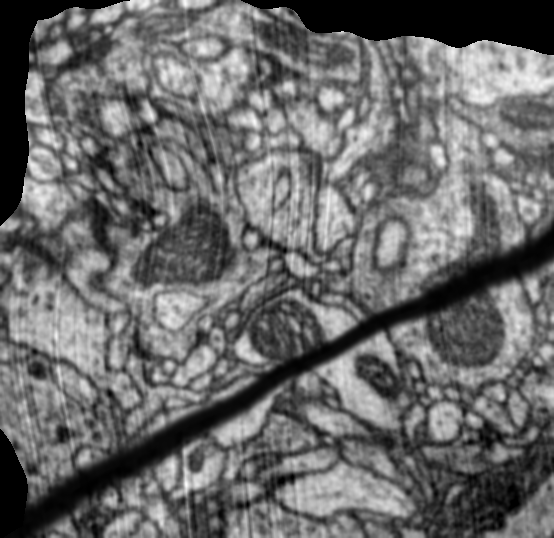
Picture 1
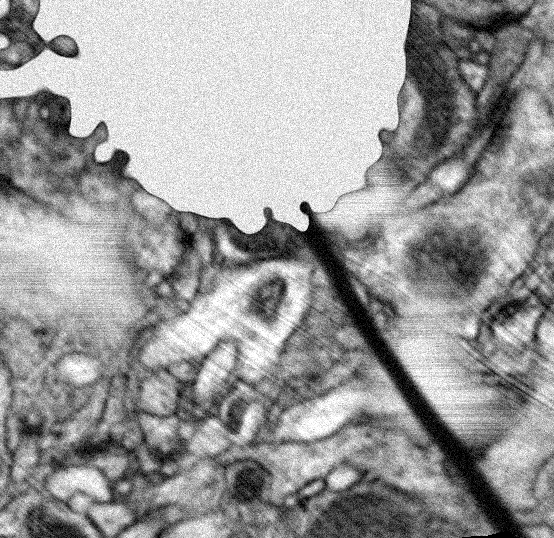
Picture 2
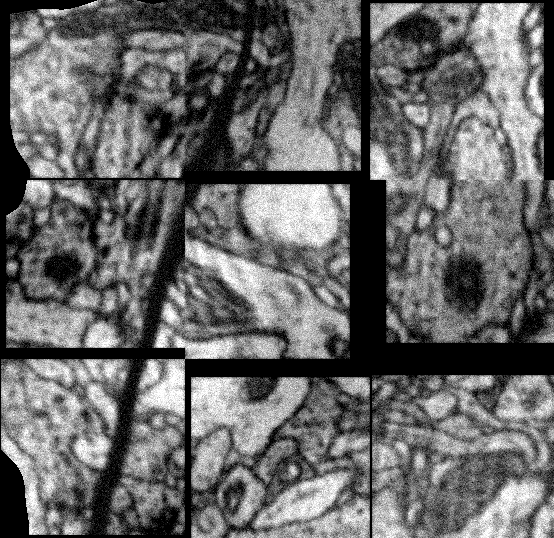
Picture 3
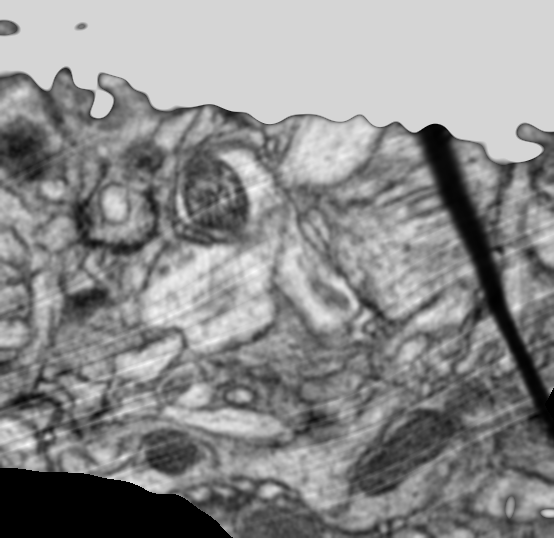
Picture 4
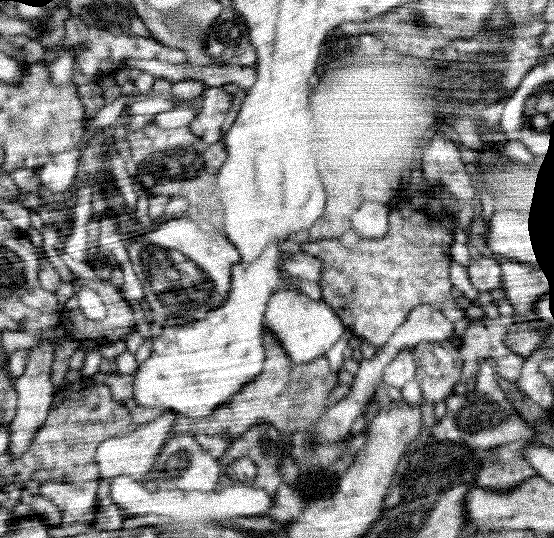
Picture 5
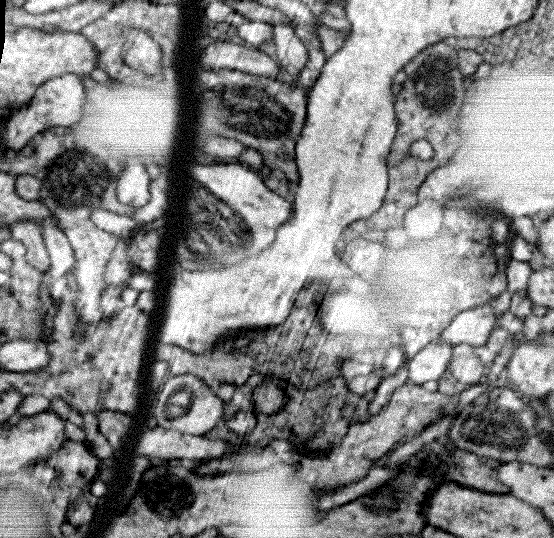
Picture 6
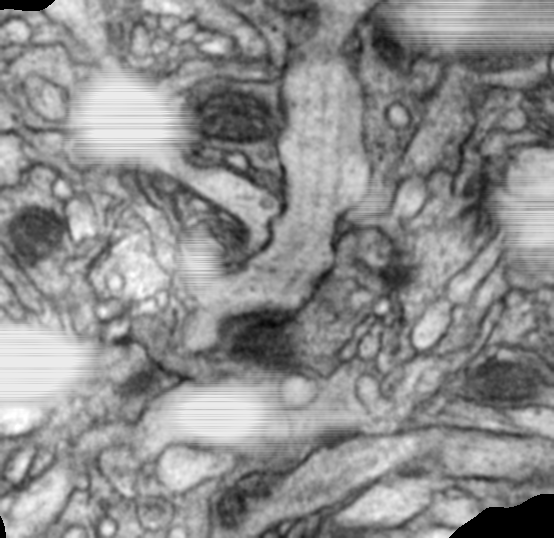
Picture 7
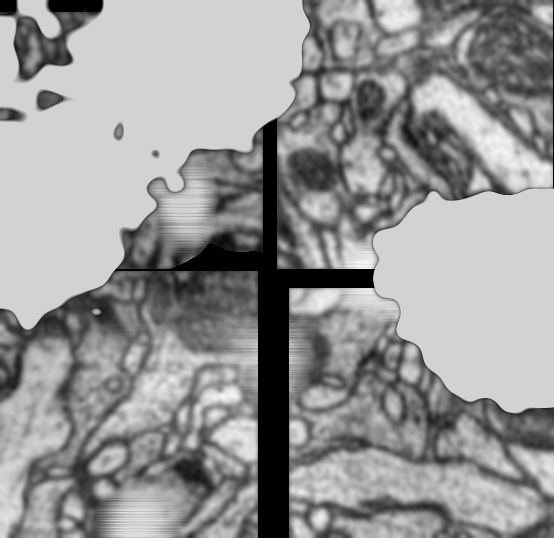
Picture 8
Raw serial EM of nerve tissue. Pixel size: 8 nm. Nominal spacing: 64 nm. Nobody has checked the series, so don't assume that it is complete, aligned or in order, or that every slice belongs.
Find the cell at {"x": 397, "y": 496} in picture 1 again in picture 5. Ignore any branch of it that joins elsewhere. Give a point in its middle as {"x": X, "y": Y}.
{"x": 240, "y": 502}

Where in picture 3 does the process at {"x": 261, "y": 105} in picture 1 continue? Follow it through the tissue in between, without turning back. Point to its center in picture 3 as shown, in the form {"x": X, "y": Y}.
{"x": 227, "y": 63}

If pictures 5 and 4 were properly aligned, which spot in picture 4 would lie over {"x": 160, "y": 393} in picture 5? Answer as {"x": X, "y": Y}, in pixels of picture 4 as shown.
{"x": 170, "y": 315}

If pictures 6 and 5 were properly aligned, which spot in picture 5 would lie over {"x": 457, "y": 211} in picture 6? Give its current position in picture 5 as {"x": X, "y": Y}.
{"x": 396, "y": 214}

